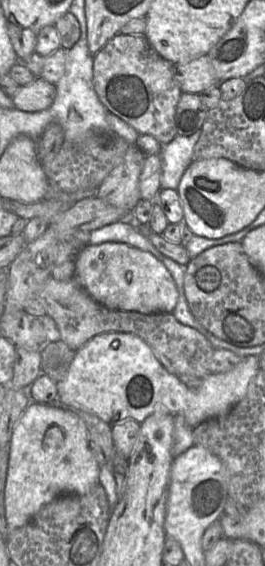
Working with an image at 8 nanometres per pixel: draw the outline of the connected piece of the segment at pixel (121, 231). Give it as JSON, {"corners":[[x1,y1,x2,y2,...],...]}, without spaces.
{"corners":[[133,216,130,220,121,220,90,232,90,244,97,245,105,242,125,243,130,246,139,248,143,251,151,253,164,264,160,252,138,229,137,225,135,225]]}

